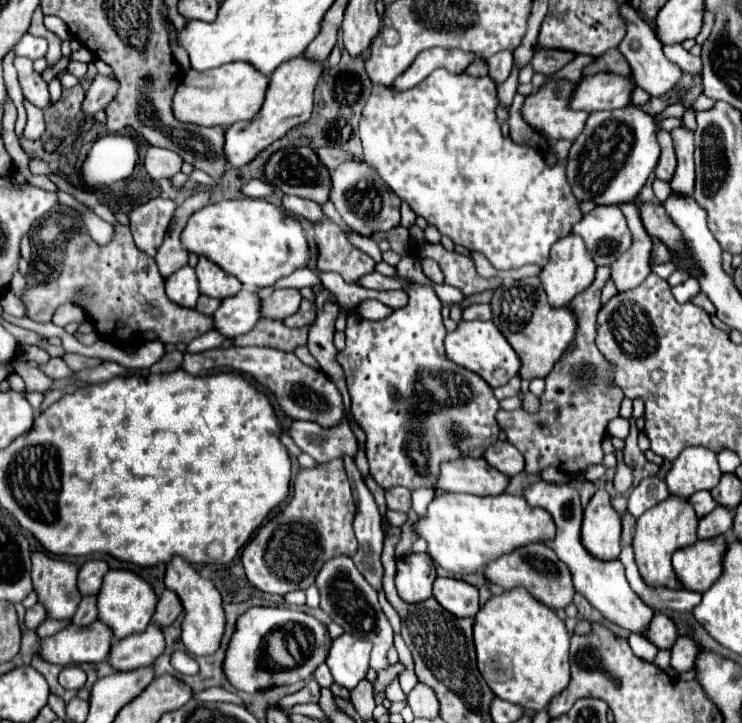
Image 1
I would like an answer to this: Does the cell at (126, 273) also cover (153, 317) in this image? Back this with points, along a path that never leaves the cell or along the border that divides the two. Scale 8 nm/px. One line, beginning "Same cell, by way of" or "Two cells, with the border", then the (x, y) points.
Same cell, by way of (139, 297)

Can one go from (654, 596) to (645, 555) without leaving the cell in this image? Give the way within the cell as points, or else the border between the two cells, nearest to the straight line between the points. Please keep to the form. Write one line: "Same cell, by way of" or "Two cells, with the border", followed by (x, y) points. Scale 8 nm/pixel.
Two cells, with the border (632, 546), (636, 565), (646, 585), (650, 587), (667, 587), (668, 589), (675, 590), (683, 588)

